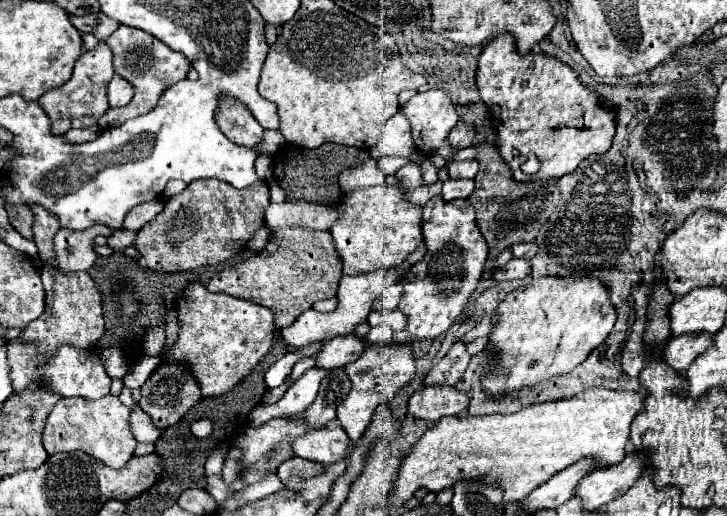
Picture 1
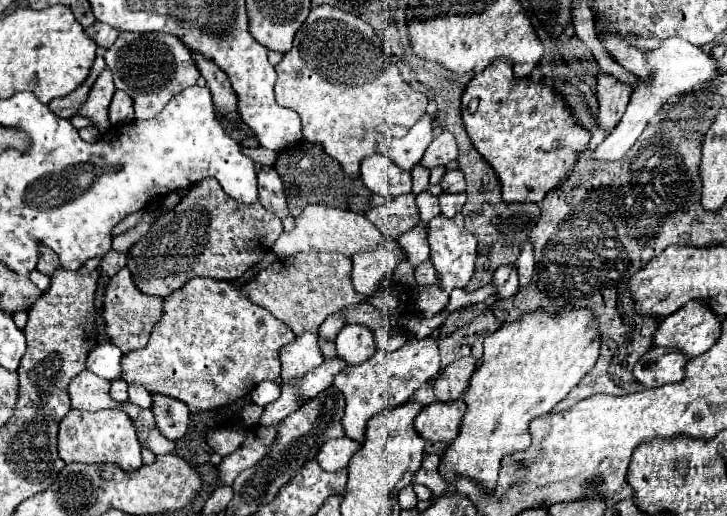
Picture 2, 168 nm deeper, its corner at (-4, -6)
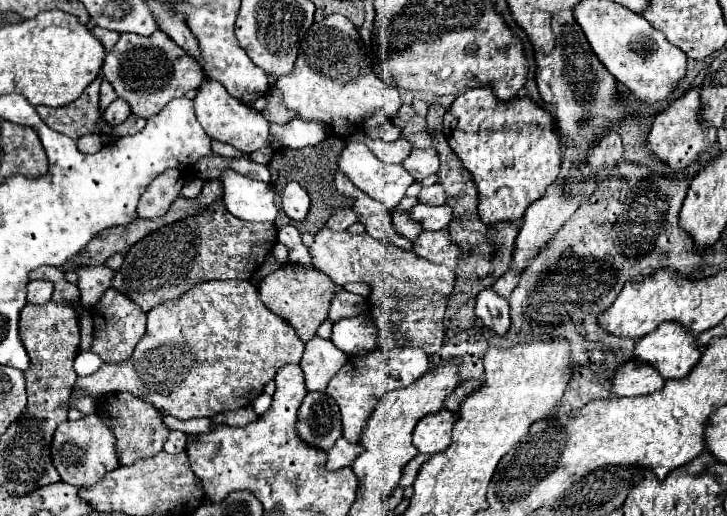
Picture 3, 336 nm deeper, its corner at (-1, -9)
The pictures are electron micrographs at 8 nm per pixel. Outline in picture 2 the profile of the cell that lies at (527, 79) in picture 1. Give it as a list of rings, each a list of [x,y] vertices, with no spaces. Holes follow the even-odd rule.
[[[496,60],[480,74],[474,74],[462,94],[462,122],[472,146],[496,172],[502,186],[502,200],[508,204],[542,202],[544,196],[562,182],[570,166],[576,164],[578,154],[586,150],[590,142],[590,132],[572,122],[570,106],[554,94],[554,88],[528,78],[514,78],[510,60]]]

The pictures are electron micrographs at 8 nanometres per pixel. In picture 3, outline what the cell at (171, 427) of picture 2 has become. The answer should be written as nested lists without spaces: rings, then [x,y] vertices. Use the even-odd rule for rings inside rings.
[[[169,431],[169,437],[163,445],[163,451],[167,453],[181,453],[185,449],[185,441],[187,441],[187,433],[183,431]]]

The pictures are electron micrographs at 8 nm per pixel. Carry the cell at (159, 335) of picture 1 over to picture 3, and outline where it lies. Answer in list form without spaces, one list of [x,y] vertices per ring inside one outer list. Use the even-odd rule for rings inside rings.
[[[217,199],[207,211],[165,225],[135,243],[115,273],[111,287],[125,293],[147,313],[159,303],[181,297],[197,283],[211,279],[249,279],[275,243],[277,229],[273,223],[241,221]]]

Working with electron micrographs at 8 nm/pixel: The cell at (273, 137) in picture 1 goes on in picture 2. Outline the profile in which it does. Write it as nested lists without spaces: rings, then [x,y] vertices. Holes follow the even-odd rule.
[[[242,146],[242,154],[246,154],[248,158],[252,158],[254,162],[258,162],[258,164],[262,164],[262,166],[266,166],[266,164],[274,164],[276,162],[276,152],[272,152],[272,150],[266,150],[266,148],[262,148],[262,146],[258,146],[258,148],[244,148]]]

